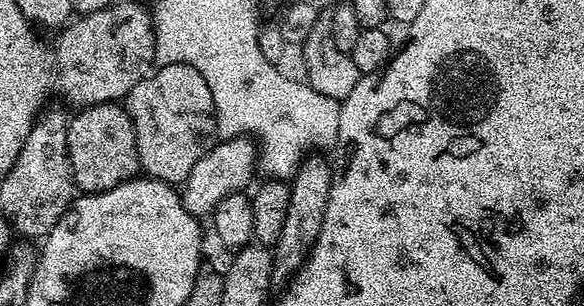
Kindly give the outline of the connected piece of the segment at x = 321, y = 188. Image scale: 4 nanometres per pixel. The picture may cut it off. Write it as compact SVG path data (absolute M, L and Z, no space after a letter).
M308 154L299 164L299 169L291 177L291 193L289 194L289 214L285 214L285 226L281 226L281 234L273 246L271 254L272 281L290 282L294 280L300 268L307 261L312 246L321 234L321 222L325 218L325 206L329 206L333 168L327 165L323 154Z

